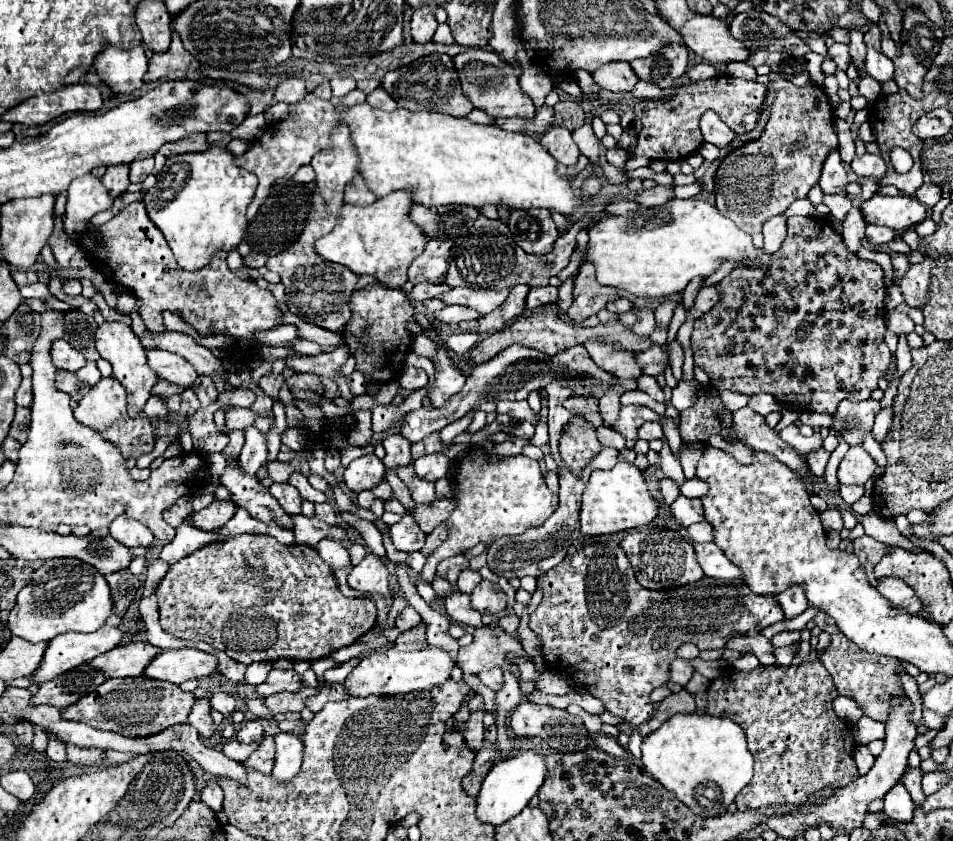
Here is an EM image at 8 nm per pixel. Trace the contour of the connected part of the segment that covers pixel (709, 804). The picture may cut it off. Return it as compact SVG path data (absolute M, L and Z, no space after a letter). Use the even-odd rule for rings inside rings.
M677 713L667 719L657 731L653 731L643 741L643 765L645 769L671 793L677 795L695 815L701 817L717 817L727 811L727 807L735 801L735 795L751 781L753 777L753 757L747 751L747 741L743 729L727 719L727 717L713 717L713 715L683 715Z

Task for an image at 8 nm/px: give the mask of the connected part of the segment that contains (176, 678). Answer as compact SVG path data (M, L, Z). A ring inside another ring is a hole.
M189 647L163 649L143 671L143 675L149 679L169 681L175 685L213 673L217 673L217 659L209 653Z

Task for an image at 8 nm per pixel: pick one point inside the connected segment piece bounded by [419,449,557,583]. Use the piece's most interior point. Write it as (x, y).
(493, 497)

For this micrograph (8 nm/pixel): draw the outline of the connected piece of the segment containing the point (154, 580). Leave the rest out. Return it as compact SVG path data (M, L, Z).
M155 559L155 561L151 561L151 563L149 563L149 567L147 567L145 591L143 591L143 595L145 595L145 597L153 593L153 587L155 587L163 577L165 577L167 569L169 569L169 565L167 565L165 561L161 561L161 559Z

